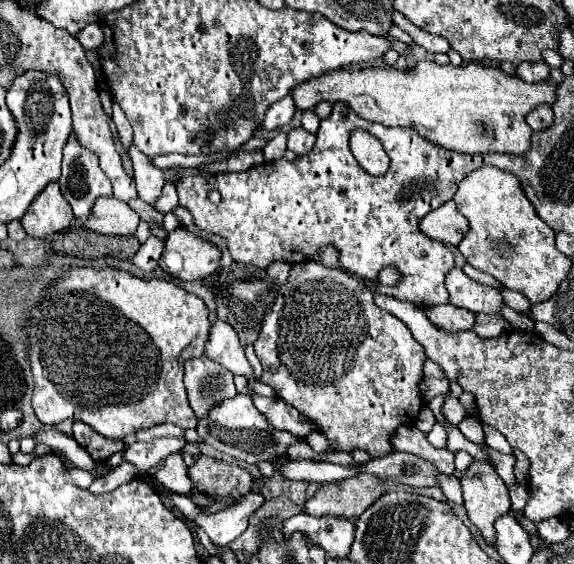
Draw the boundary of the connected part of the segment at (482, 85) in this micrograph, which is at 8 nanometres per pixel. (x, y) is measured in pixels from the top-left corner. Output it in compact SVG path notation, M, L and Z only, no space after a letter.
M419 62L413 70L397 70L397 68L365 68L365 70L341 70L329 72L317 78L311 78L303 84L297 84L291 90L297 110L315 108L321 100L327 102L345 102L349 104L361 118L381 122L385 126L409 126L415 128L423 138L467 154L483 154L483 152L501 152L513 156L525 156L527 148L531 148L533 130L525 122L527 114L543 102L551 104L551 84L537 82L525 84L523 80L509 78L499 68L487 68L481 64L463 64L463 66L439 66L435 62Z

